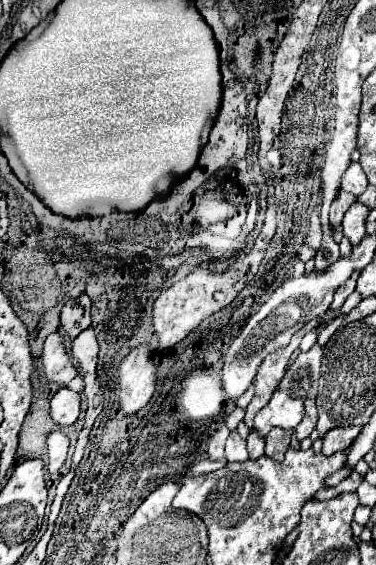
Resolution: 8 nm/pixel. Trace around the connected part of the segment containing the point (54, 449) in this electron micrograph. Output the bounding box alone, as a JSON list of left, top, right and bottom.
[46,430,70,474]

